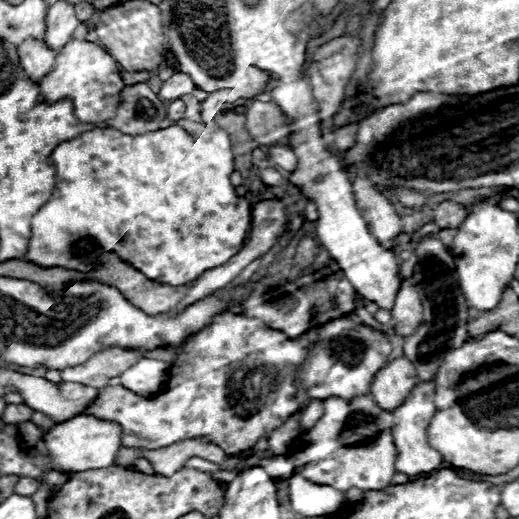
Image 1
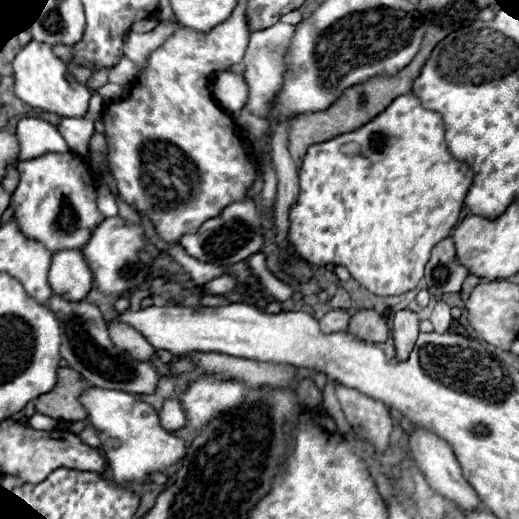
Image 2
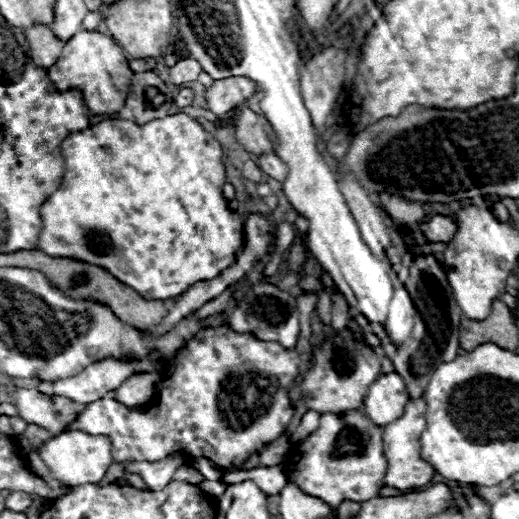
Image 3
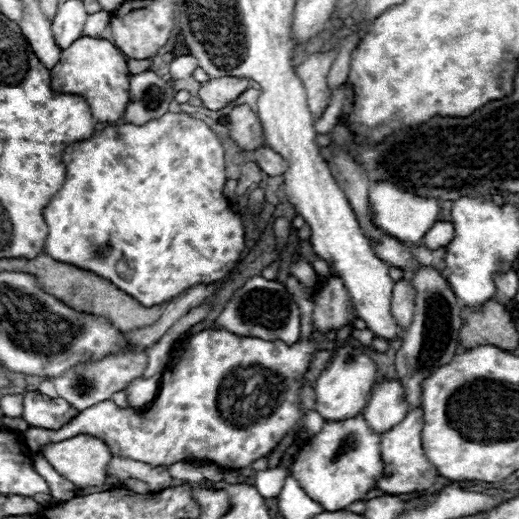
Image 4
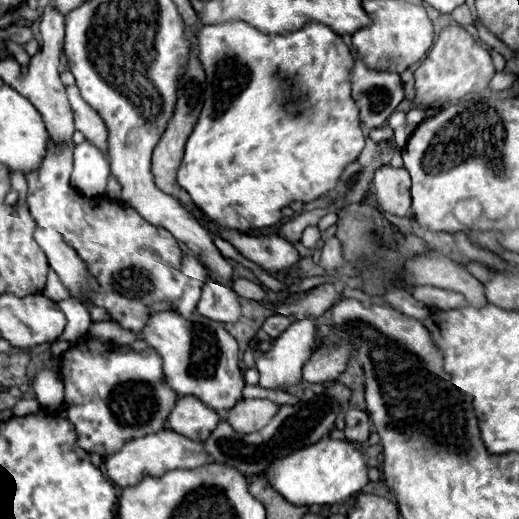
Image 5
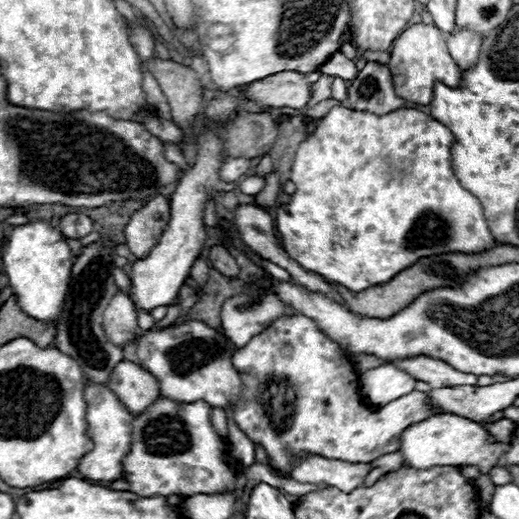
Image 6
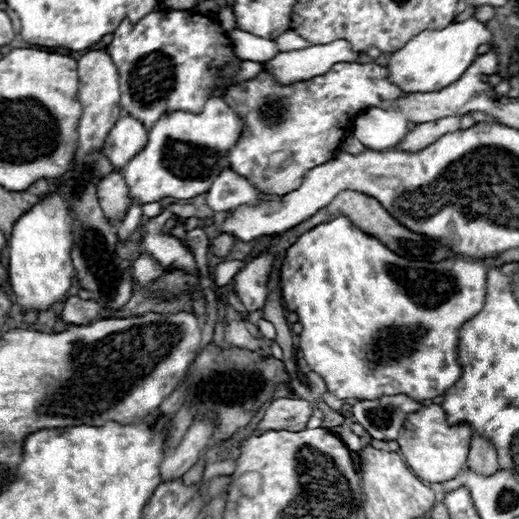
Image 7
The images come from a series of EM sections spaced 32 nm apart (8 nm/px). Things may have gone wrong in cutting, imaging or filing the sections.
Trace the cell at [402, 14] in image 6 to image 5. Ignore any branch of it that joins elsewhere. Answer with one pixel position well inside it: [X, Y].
[454, 69]

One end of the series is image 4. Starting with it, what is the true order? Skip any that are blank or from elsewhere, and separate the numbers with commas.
4, 2, 3, 1, 6, 5, 7

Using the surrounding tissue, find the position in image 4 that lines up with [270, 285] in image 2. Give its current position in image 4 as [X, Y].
[283, 242]

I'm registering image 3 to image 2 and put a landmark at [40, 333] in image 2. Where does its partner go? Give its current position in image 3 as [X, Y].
[448, 387]

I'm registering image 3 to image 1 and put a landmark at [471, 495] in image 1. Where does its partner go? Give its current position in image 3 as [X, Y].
[463, 507]

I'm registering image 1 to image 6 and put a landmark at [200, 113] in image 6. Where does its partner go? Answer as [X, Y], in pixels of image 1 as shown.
[313, 98]

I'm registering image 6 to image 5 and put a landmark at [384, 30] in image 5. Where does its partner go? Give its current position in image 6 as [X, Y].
[427, 71]

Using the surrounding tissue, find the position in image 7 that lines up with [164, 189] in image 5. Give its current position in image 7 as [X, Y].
[338, 197]

